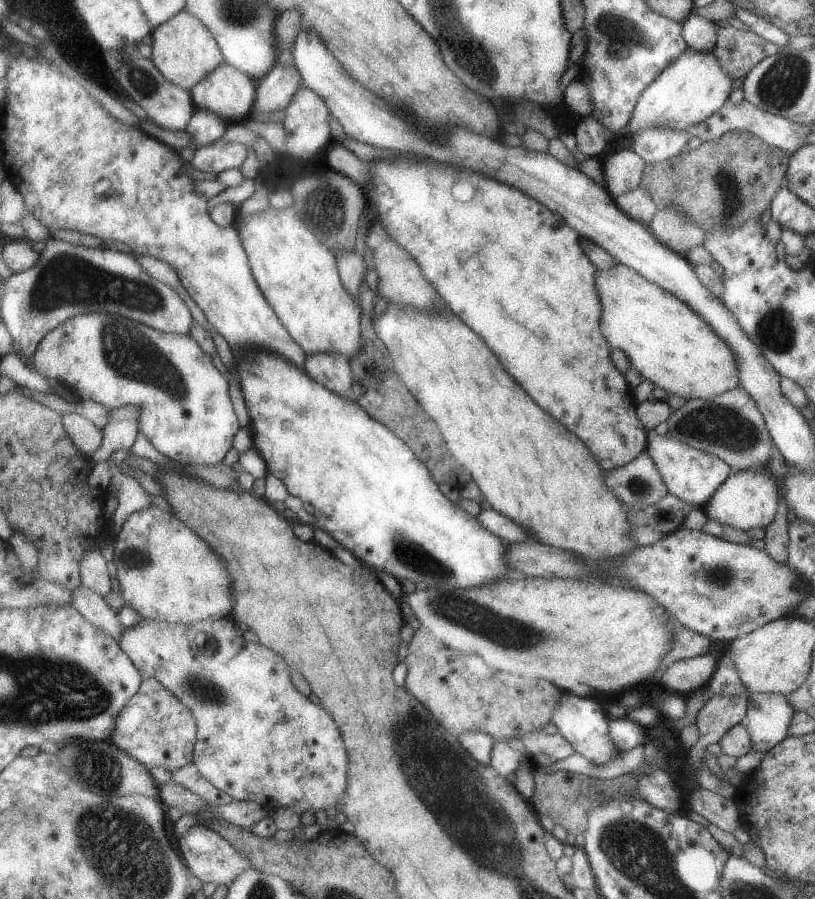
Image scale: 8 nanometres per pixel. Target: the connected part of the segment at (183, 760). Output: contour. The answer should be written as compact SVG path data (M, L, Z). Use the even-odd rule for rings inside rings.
M150 677L145 678L145 682L142 684L140 692L134 698L132 698L132 700L130 700L130 704L122 711L121 718L118 721L118 728L116 729L116 734L114 734L112 741L116 743L122 750L129 752L131 755L134 755L138 760L140 760L140 762L143 762L146 766L149 766L151 770L160 766L160 768L168 768L168 770L171 770L174 773L177 770L186 768L186 766L190 766L190 764L196 761L196 748L198 739L199 726L194 711L189 706L186 706L186 703L181 698L178 698L178 695L174 694L173 690L170 690L169 687L167 687L165 684L162 684L158 678Z

